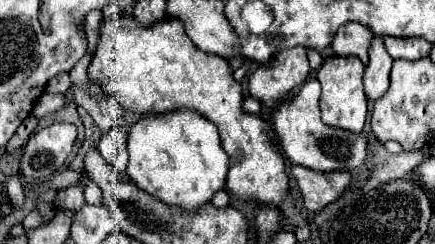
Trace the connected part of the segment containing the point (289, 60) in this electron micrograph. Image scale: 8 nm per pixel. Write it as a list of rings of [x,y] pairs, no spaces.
[[[292,47],[276,53],[268,63],[260,65],[260,71],[254,71],[250,77],[250,95],[260,99],[264,105],[276,105],[284,99],[284,95],[292,93],[296,87],[300,87],[310,73],[306,49],[304,47]]]

